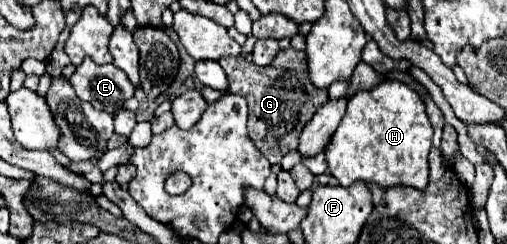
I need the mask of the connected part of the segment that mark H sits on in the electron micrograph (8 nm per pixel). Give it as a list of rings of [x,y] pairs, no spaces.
[[[387,79],[369,91],[357,91],[349,99],[347,113],[325,147],[327,167],[329,167],[329,173],[343,187],[351,185],[353,181],[365,181],[365,183],[379,183],[385,189],[393,185],[425,189],[429,183],[427,155],[431,149],[431,137],[433,137],[433,127],[427,119],[425,103],[419,97],[419,93],[415,93],[413,89],[409,89],[405,83],[397,79]]]

